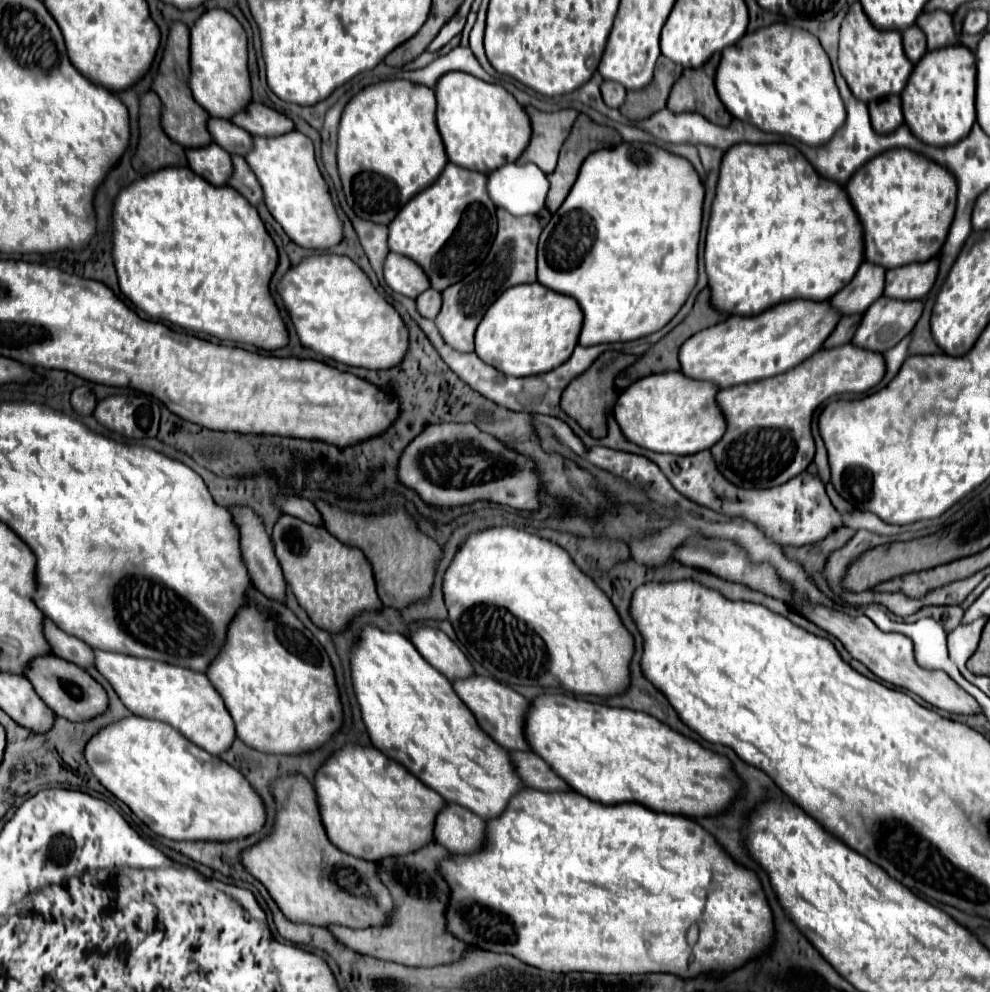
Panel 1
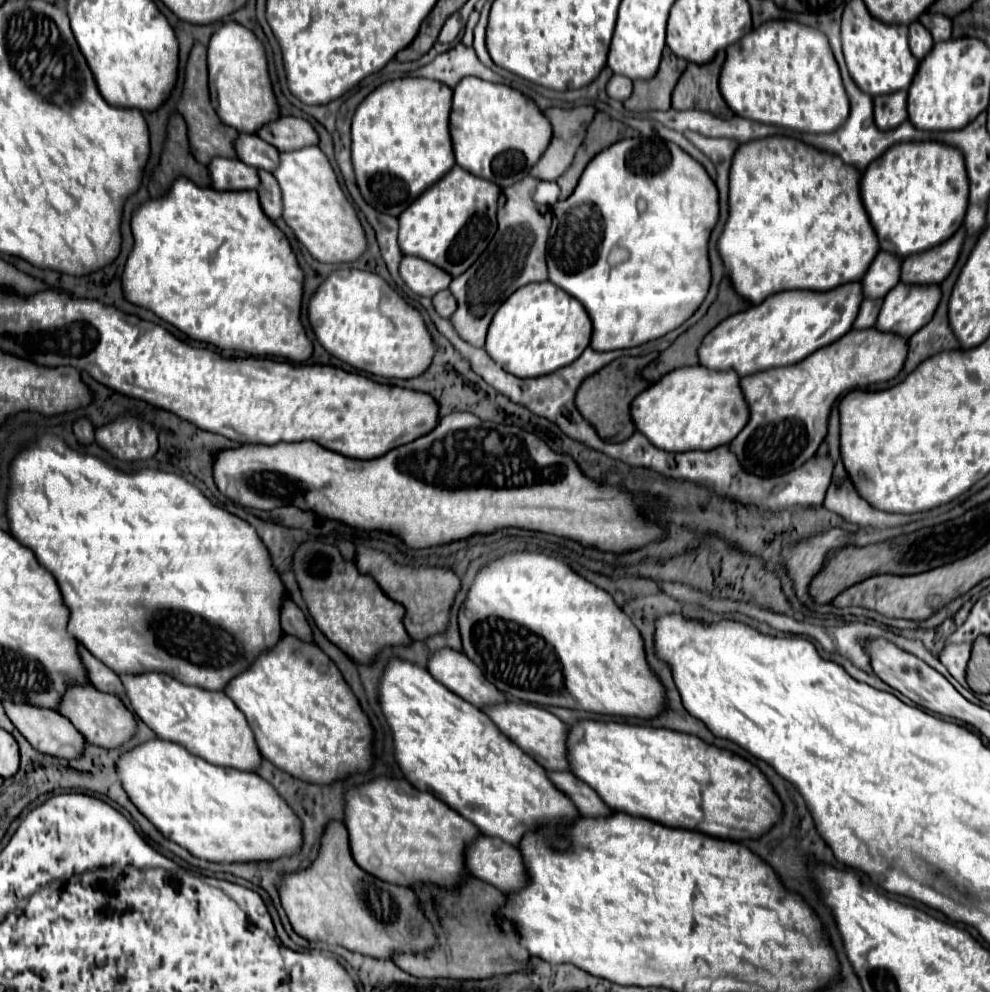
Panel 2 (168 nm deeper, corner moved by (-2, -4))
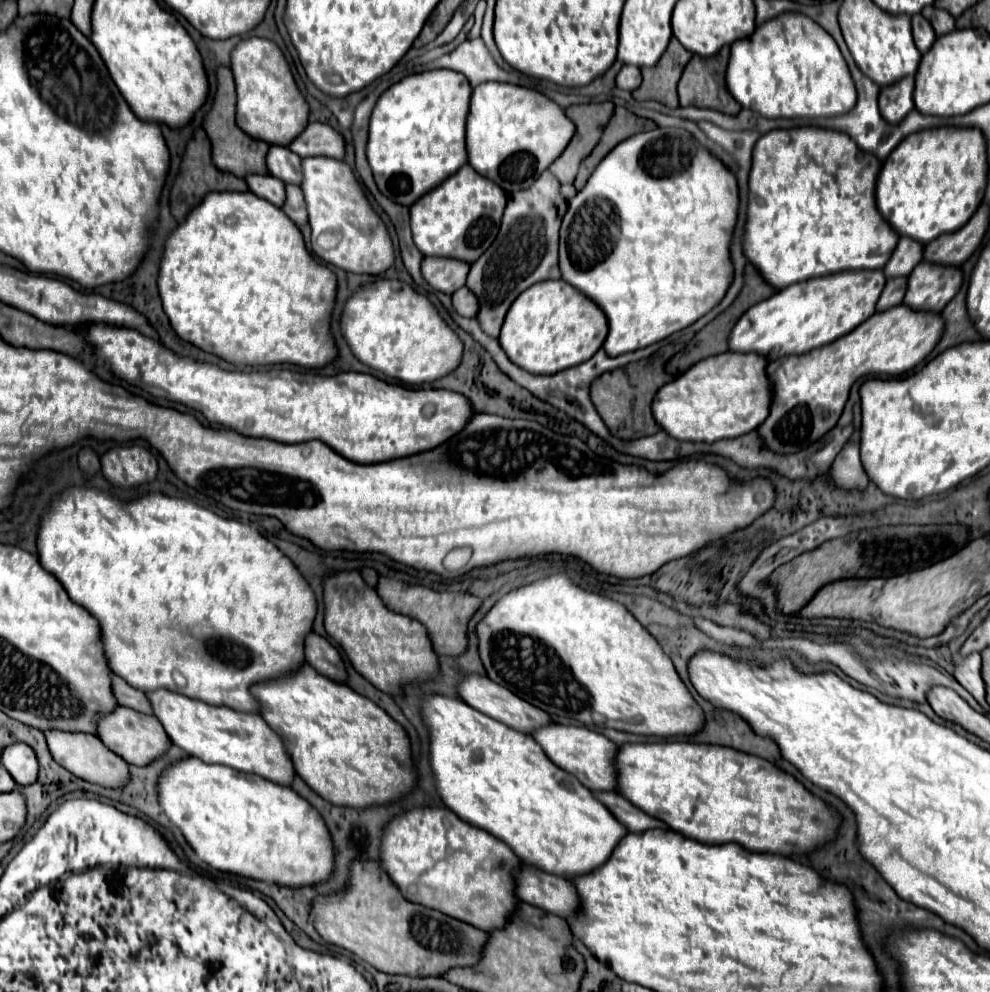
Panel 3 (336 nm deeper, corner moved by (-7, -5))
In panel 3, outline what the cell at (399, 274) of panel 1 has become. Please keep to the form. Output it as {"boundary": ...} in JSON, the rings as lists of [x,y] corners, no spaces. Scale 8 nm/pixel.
{"boundary":[[[423,258],[421,274],[427,284],[439,292],[453,294],[461,286],[465,286],[465,278],[469,272],[469,264],[447,258]]]}

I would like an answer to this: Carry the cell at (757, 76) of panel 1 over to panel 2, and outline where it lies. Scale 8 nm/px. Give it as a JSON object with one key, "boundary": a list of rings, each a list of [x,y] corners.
{"boundary":[[[788,19],[766,21],[726,49],[720,93],[730,109],[746,119],[804,133],[830,133],[846,121],[850,111],[828,37]]]}

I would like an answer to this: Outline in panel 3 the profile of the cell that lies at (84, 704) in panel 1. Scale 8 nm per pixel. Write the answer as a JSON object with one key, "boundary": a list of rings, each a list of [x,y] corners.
{"boundary":[[[117,706],[113,712],[101,714],[97,720],[97,736],[99,736],[99,740],[103,740],[103,744],[111,752],[121,756],[125,762],[137,764],[137,766],[145,766],[151,760],[159,758],[171,744],[169,736],[163,732],[163,726],[159,724],[159,720],[155,716],[135,712],[127,706]]]}

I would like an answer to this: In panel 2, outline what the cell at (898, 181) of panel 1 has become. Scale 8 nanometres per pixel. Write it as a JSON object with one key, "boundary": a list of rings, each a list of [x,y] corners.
{"boundary":[[[908,141],[890,147],[886,155],[870,163],[860,183],[862,201],[880,239],[880,249],[896,253],[900,257],[908,257],[950,239],[950,235],[954,235],[964,221],[968,207],[968,185],[970,183],[966,179],[966,165],[962,153],[952,145],[938,141]]]}

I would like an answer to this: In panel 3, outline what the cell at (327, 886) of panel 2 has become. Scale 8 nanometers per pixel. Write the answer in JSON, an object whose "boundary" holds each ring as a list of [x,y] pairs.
{"boundary":[[[351,860],[347,888],[327,896],[317,896],[311,908],[311,924],[325,942],[357,954],[377,970],[387,974],[409,974],[409,976],[441,976],[445,970],[455,966],[475,966],[479,960],[481,946],[489,936],[487,932],[471,924],[465,924],[443,912],[405,900],[401,892],[393,886],[393,882],[387,876],[383,876],[383,870],[375,860]]]}

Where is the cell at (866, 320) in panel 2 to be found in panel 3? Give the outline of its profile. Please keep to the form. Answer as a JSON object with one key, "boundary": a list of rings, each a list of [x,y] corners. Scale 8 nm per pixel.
{"boundary":[[[907,278],[887,280],[887,284],[885,284],[885,288],[883,288],[881,296],[879,296],[879,302],[877,302],[877,312],[899,306],[903,296],[905,296],[905,288],[907,288]]]}

